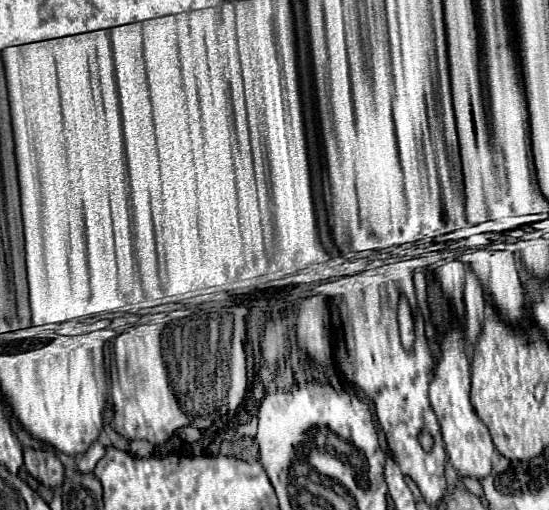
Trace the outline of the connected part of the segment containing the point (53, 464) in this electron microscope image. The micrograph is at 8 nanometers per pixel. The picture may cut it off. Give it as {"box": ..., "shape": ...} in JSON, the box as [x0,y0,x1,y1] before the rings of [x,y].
{"box":[25,449,63,489],"shape":[[[25,449],[25,469],[39,479],[43,485],[51,485],[53,489],[63,483],[63,465],[55,453],[43,449]]]}

